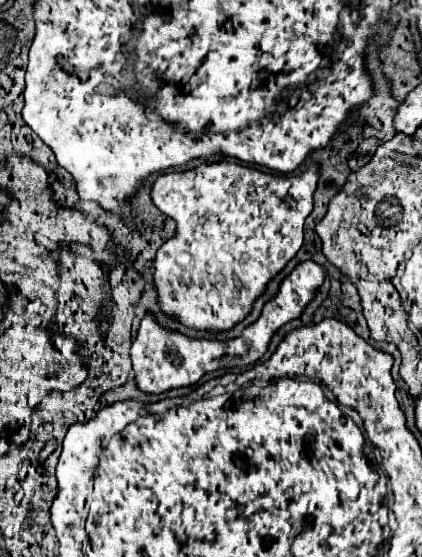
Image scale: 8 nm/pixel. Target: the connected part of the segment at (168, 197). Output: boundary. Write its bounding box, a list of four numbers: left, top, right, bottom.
[150,158,318,332]

